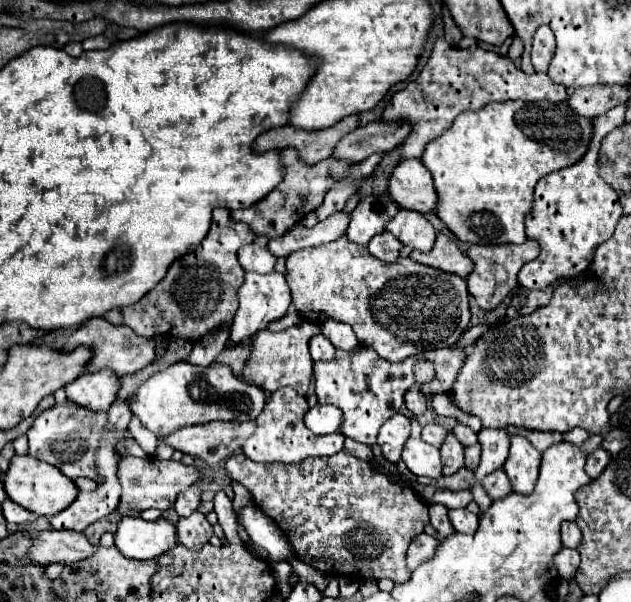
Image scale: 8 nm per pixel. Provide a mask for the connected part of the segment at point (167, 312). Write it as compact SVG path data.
M215 208L211 230L195 252L177 258L169 266L163 280L139 302L125 308L113 308L105 314L105 318L113 324L131 326L145 338L167 334L185 340L199 340L205 334L231 324L237 312L237 288L245 276L245 270L237 262L237 250L253 240L255 234L249 230L249 226L233 222L227 208Z

